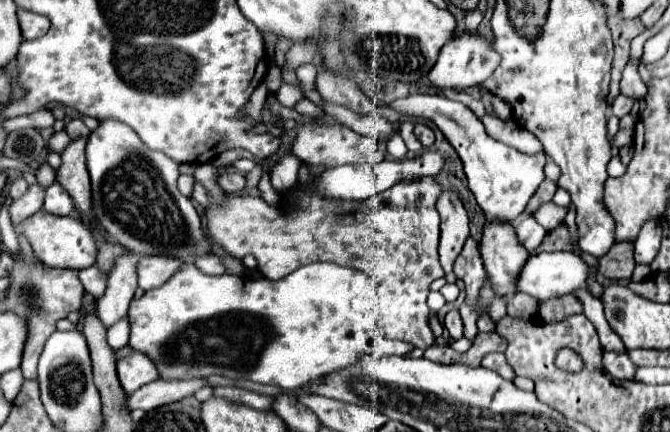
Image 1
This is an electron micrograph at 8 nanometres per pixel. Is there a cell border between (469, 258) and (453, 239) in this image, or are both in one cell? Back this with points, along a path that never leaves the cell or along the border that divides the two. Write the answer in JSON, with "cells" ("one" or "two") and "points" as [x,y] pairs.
{"cells":"two","points":[[453,272],[454,263],[456,262],[458,255],[462,252],[464,243],[467,242],[468,237],[471,236]]}

